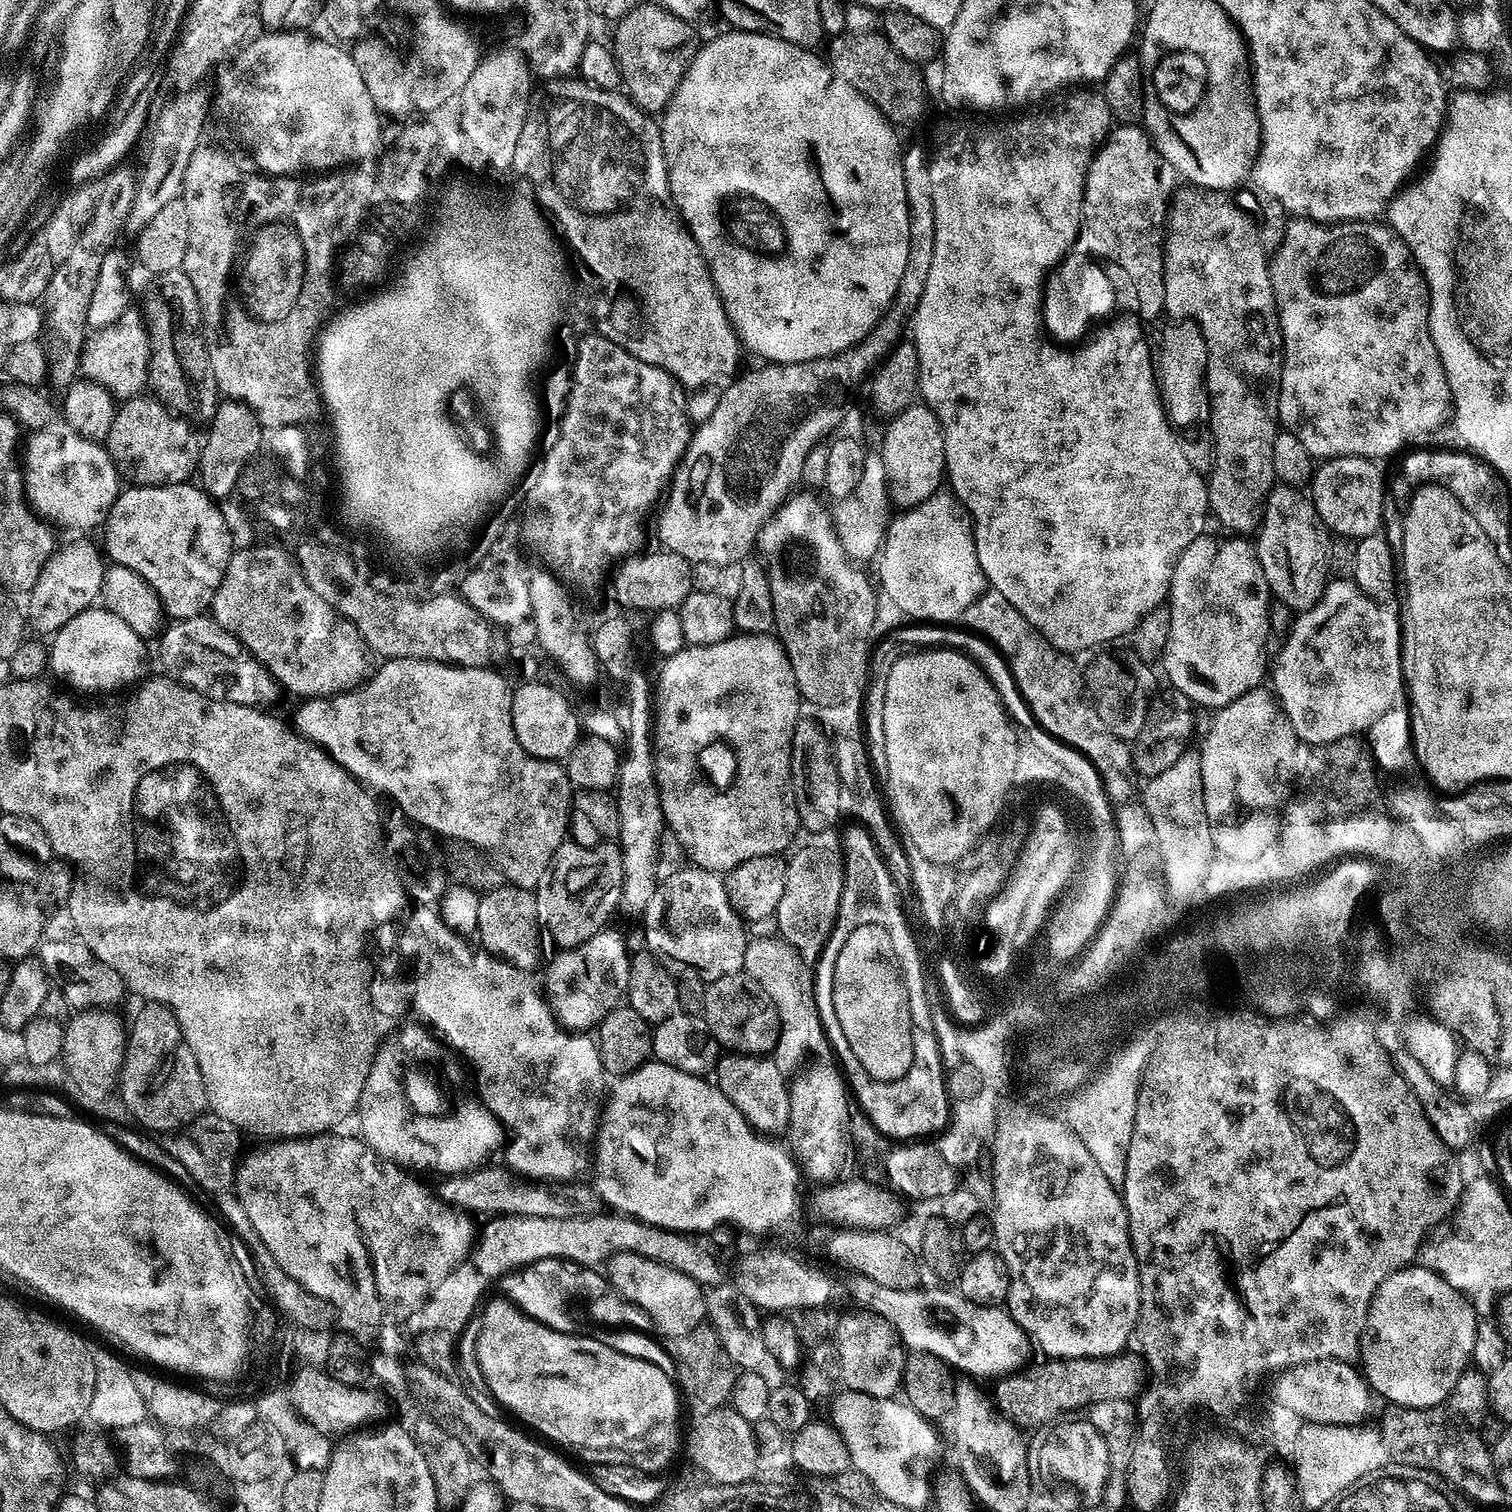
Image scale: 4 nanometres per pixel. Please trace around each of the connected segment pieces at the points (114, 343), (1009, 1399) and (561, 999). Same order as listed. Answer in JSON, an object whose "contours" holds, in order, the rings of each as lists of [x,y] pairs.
{"contours":[[[[127,310],[116,323],[95,329],[85,339],[84,347],[80,349],[80,372],[87,379],[99,382],[117,401],[123,402],[145,391],[149,383],[148,363],[151,357],[143,315],[139,311]]],[[[1125,1350],[1105,1360],[1045,1359],[1045,1364],[1033,1363],[1023,1370],[999,1377],[996,1384],[995,1407],[1004,1420],[1020,1430],[1035,1430],[1067,1412],[1107,1400],[1131,1401],[1146,1382],[1146,1365],[1143,1355]]],[[[606,926],[594,938],[577,948],[561,951],[548,968],[548,977],[542,980],[546,999],[557,1020],[569,1030],[592,1030],[604,1015],[625,999],[630,978],[632,956],[624,936],[613,926]]]]}

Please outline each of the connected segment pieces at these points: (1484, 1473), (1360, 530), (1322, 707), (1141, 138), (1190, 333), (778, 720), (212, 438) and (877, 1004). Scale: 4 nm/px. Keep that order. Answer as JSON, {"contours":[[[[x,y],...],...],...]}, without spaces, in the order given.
{"contours":[[[[1466,1370],[1458,1378],[1454,1390],[1438,1406],[1429,1408],[1397,1408],[1387,1409],[1389,1412],[1378,1423],[1378,1431],[1388,1451],[1391,1463],[1402,1466],[1414,1466],[1427,1472],[1438,1474],[1447,1480],[1457,1492],[1463,1494],[1473,1505],[1500,1504],[1506,1499],[1504,1487],[1498,1482],[1496,1468],[1492,1465],[1492,1450],[1483,1440],[1480,1428],[1483,1416],[1490,1412],[1488,1403],[1488,1376],[1483,1372]]],[[[1333,456],[1310,477],[1310,499],[1329,533],[1340,538],[1375,536],[1384,516],[1384,476],[1375,459],[1367,456]]],[[[1336,578],[1325,584],[1315,606],[1303,609],[1293,619],[1283,637],[1284,645],[1276,652],[1276,661],[1271,661],[1270,688],[1296,731],[1297,741],[1317,745],[1338,742],[1347,736],[1359,737],[1401,699],[1400,691],[1406,688],[1406,664],[1400,661],[1402,620],[1388,607],[1367,596],[1351,579]]],[[[1124,122],[1113,127],[1096,149],[1084,183],[1084,201],[1080,207],[1080,232],[1076,236],[1075,247],[1083,255],[1092,257],[1102,265],[1104,273],[1112,283],[1117,305],[1125,313],[1138,317],[1141,322],[1152,322],[1148,320],[1164,312],[1164,242],[1168,211],[1172,197],[1178,191],[1176,180],[1178,181],[1176,167],[1156,149],[1147,131],[1143,127]]],[[[1180,318],[1176,321],[1180,328],[1168,327],[1168,336],[1164,336],[1164,356],[1160,356],[1160,373],[1156,377],[1164,376],[1164,390],[1160,393],[1160,396],[1168,396],[1164,413],[1172,412],[1170,416],[1180,420],[1177,429],[1188,430],[1193,427],[1188,420],[1194,426],[1199,425],[1206,412],[1204,374],[1208,371],[1208,347],[1195,320]]],[[[733,634],[722,642],[714,642],[714,646],[698,646],[693,644],[686,646],[682,650],[678,650],[678,654],[667,657],[663,661],[664,669],[660,672],[660,681],[654,684],[654,747],[656,749],[656,781],[658,782],[658,790],[660,791],[660,801],[662,802],[662,814],[664,822],[669,833],[676,835],[678,843],[684,847],[684,852],[689,856],[691,863],[698,868],[704,868],[707,872],[715,872],[717,874],[727,874],[732,868],[737,868],[742,862],[746,862],[750,858],[762,858],[763,856],[774,856],[783,853],[783,848],[791,849],[793,847],[792,839],[796,836],[796,831],[801,831],[802,825],[798,818],[798,810],[796,809],[796,796],[792,792],[792,739],[794,738],[794,726],[802,718],[800,712],[800,704],[802,705],[802,697],[798,686],[794,682],[794,670],[790,666],[790,658],[784,653],[779,639],[775,635],[765,634],[762,636],[749,636],[747,634]]],[[[229,399],[217,403],[210,420],[212,425],[208,428],[208,437],[205,435],[200,445],[198,484],[212,500],[220,502],[223,496],[228,496],[231,492],[233,495],[237,491],[242,470],[259,453],[256,451],[260,446],[262,448],[262,425],[251,408]]],[[[880,924],[860,926],[860,932],[854,930],[838,954],[832,991],[844,1040],[850,1042],[860,1067],[876,1080],[902,1078],[912,1061],[913,1028],[908,1025],[908,1012],[904,1012],[904,992],[900,992],[900,980],[896,980],[888,938],[880,932]]]]}

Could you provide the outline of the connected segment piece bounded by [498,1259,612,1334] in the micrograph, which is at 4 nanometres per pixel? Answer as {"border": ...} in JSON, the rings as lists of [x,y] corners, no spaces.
{"border":[[[539,1259],[538,1262],[530,1263],[524,1268],[519,1268],[501,1277],[498,1285],[505,1299],[522,1309],[526,1315],[534,1317],[541,1324],[547,1325],[556,1332],[566,1334],[577,1331],[573,1318],[564,1306],[572,1300],[568,1292],[572,1292],[574,1288],[576,1290],[596,1288],[601,1294],[609,1294],[612,1290],[607,1275],[599,1269],[562,1259]]]}

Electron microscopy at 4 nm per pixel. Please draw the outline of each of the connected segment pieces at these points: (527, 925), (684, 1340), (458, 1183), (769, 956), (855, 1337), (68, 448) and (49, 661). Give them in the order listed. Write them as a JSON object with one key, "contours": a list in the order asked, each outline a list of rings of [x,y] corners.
{"contours":[[[[505,883],[503,888],[496,888],[492,892],[485,892],[478,902],[478,926],[476,927],[478,940],[483,947],[491,952],[493,956],[507,960],[516,968],[533,970],[540,964],[540,936],[542,940],[542,929],[538,918],[538,906],[536,897],[529,889],[517,888],[514,884]]],[[[707,1323],[699,1324],[690,1334],[675,1337],[667,1349],[676,1364],[675,1379],[679,1391],[683,1399],[684,1396],[688,1399],[693,1417],[705,1416],[710,1410],[725,1407],[731,1401],[738,1369],[727,1356],[716,1328]]],[[[481,1166],[471,1172],[448,1174],[443,1177],[434,1191],[445,1204],[463,1210],[468,1214],[488,1212],[506,1216],[533,1216],[534,1218],[570,1218],[571,1216],[590,1216],[601,1207],[602,1201],[595,1191],[584,1182],[565,1183],[563,1186],[543,1186],[519,1182],[502,1166],[488,1168]]],[[[768,936],[749,939],[746,946],[744,971],[766,994],[770,994],[770,1002],[774,1002],[776,1013],[780,1019],[780,1037],[770,1053],[770,1059],[782,1070],[785,1078],[792,1078],[801,1071],[800,1063],[808,1052],[808,1044],[812,1044],[822,1036],[820,1015],[816,1009],[814,998],[814,972],[803,956],[779,938],[771,940]]],[[[879,1314],[840,1316],[834,1337],[840,1358],[839,1383],[850,1391],[861,1391],[874,1398],[895,1397],[902,1388],[906,1349],[894,1325]]],[[[38,430],[34,433],[31,433],[29,442],[27,439],[24,451],[26,450],[26,454],[24,453],[24,486],[25,486],[25,497],[28,502],[37,510],[37,513],[47,521],[51,523],[60,522],[70,528],[78,528],[80,530],[101,527],[103,523],[107,520],[109,510],[112,509],[114,502],[119,496],[122,490],[122,483],[120,484],[120,473],[116,469],[116,464],[112,460],[112,456],[109,454],[108,449],[105,445],[102,445],[99,441],[92,441],[90,439],[86,439],[84,436],[80,436],[76,433],[66,433],[66,436],[60,436],[55,433],[54,430]]],[[[91,606],[71,618],[55,635],[46,652],[46,664],[60,680],[65,680],[80,692],[116,692],[119,688],[131,689],[145,679],[144,671],[150,668],[150,652],[144,649],[145,641],[118,614],[103,606]]]]}

